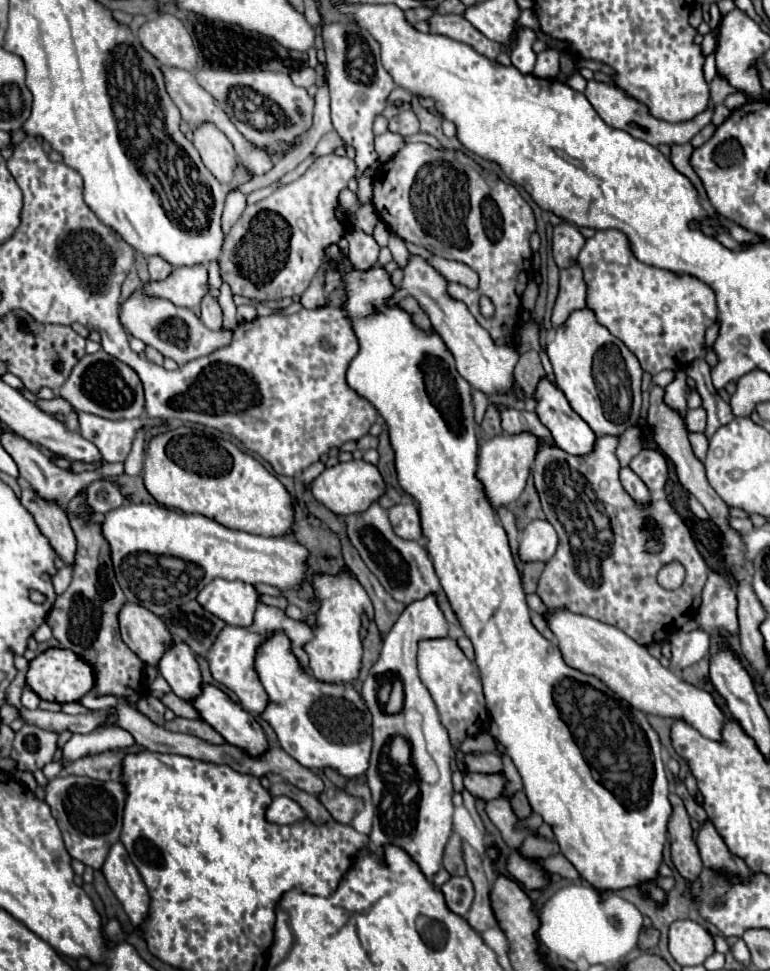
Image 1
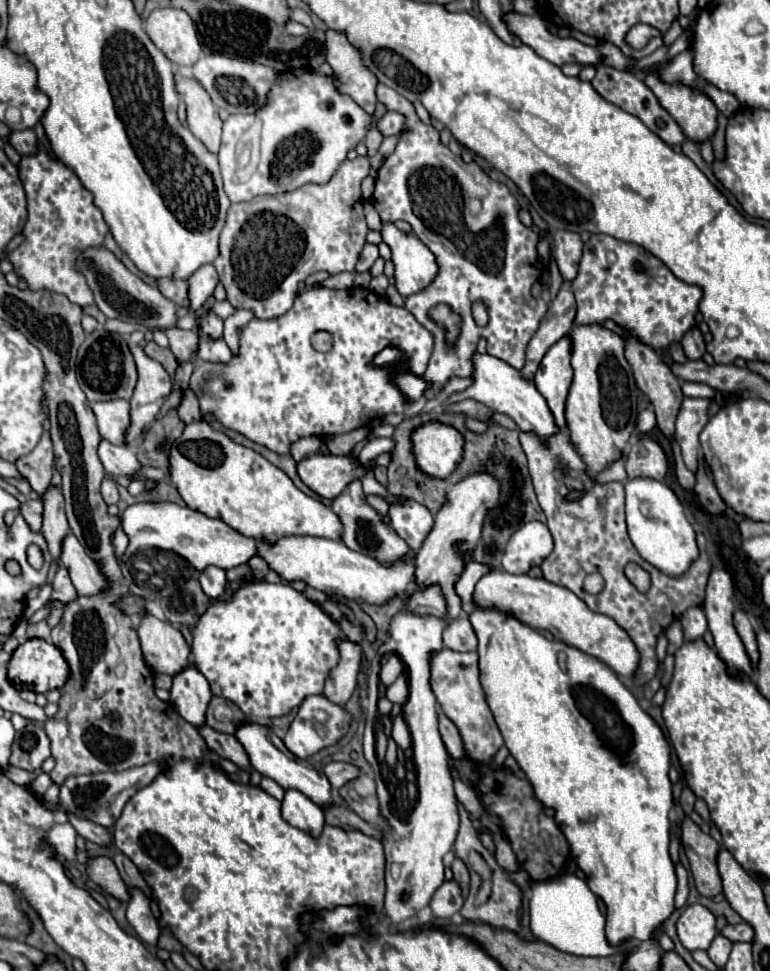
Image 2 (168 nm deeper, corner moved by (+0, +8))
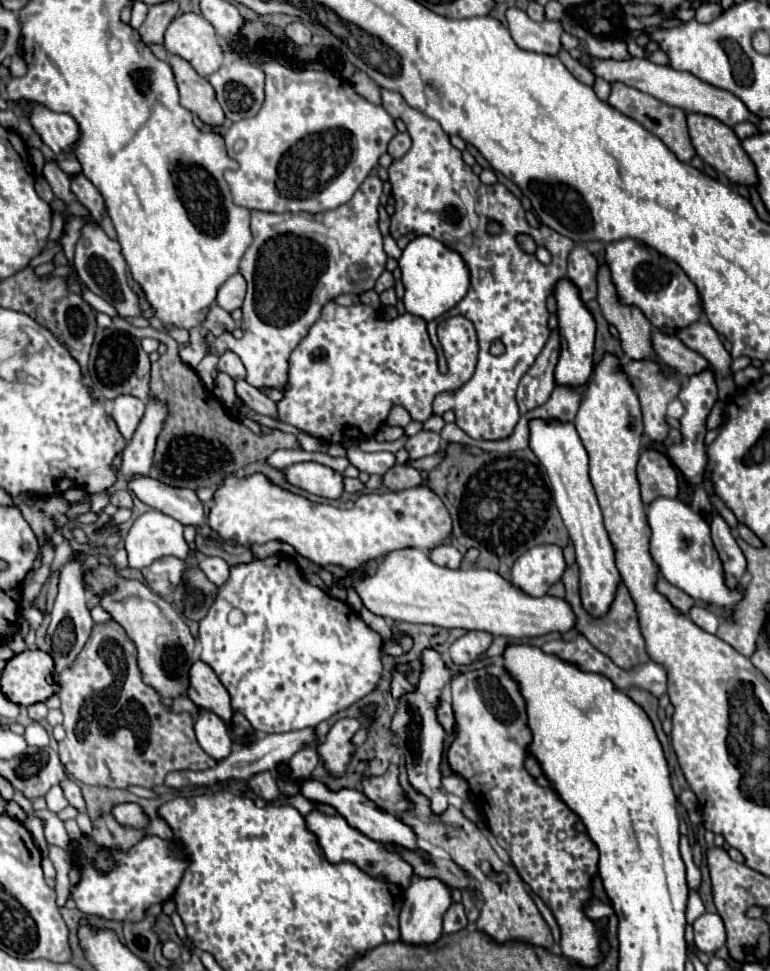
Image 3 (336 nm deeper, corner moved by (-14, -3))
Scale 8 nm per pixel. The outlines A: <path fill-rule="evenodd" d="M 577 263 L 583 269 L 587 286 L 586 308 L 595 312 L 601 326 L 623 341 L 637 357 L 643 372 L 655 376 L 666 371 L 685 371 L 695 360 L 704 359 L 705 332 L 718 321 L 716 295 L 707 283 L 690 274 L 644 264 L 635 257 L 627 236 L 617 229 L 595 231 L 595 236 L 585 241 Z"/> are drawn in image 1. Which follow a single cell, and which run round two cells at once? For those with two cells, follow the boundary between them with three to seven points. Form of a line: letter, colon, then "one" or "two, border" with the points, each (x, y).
A: one

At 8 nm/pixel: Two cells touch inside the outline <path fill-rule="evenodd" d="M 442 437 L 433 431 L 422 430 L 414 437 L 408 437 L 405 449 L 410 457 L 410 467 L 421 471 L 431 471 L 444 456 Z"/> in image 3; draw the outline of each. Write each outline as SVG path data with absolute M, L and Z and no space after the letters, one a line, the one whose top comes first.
M422 430L414 437L408 437L404 448L410 460L415 460L439 452L439 450L442 450L442 443L443 440L440 434Z
M439 450L439 452L434 453L434 455L425 456L421 459L408 460L410 467L421 471L431 471L440 462L440 459L444 456L444 452Z

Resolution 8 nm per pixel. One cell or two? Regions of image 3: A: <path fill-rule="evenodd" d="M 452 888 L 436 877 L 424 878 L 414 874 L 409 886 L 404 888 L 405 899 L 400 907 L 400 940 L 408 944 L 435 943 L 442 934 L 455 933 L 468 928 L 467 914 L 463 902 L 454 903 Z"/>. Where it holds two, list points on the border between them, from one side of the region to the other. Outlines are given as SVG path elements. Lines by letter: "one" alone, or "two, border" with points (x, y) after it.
A: two, border (453, 902), (446, 909), (441, 919), (441, 927), (444, 933)

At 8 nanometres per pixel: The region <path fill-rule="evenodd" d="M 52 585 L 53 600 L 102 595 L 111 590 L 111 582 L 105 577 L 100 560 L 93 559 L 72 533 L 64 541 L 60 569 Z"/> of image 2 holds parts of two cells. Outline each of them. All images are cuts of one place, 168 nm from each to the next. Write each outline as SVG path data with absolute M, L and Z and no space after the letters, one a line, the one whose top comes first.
M72 533L64 541L64 547L60 557L60 566L64 566L67 573L69 573L71 583L75 587L75 591L78 592L78 596L102 595L107 594L111 590L111 582L108 580L108 577L105 577L103 565L100 560L93 559Z
M60 566L60 569L58 569L52 585L53 590L51 599L60 599L65 601L77 599L78 592L75 591L75 587L73 587L73 583L71 583L69 573L67 573L64 566Z

